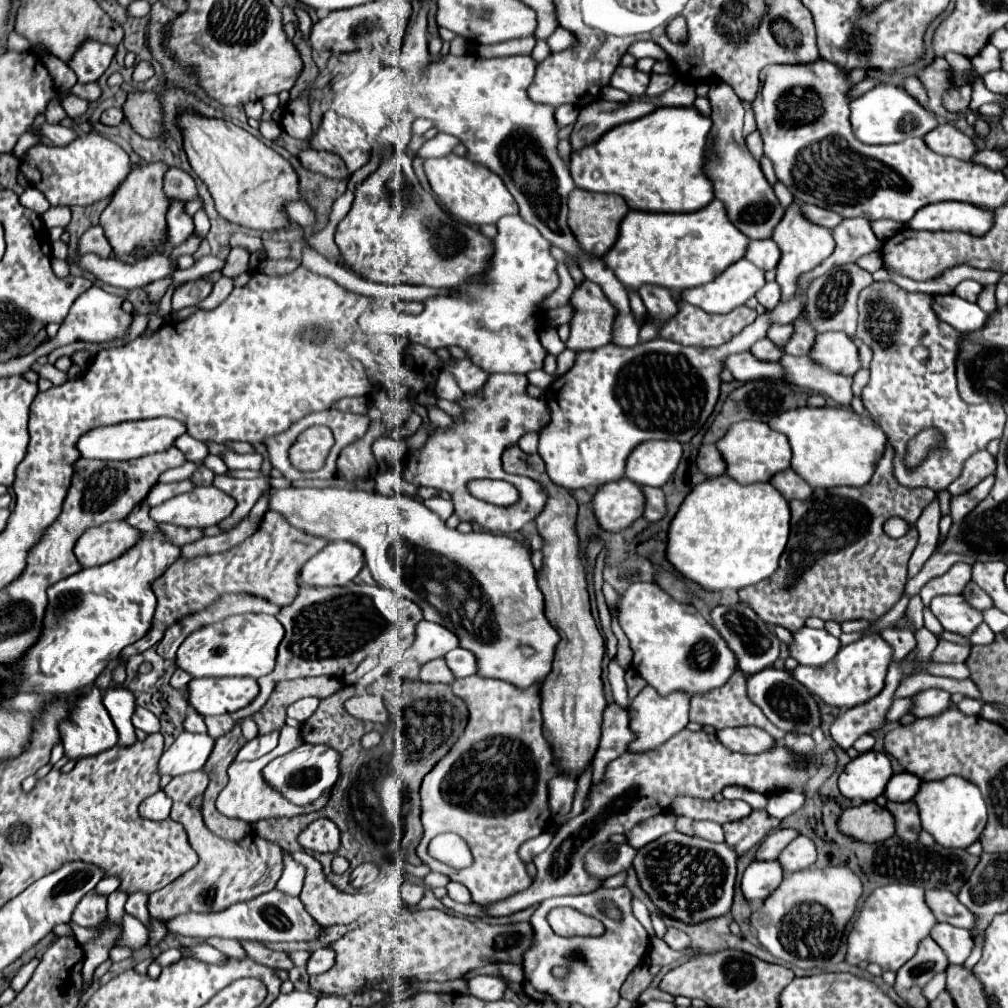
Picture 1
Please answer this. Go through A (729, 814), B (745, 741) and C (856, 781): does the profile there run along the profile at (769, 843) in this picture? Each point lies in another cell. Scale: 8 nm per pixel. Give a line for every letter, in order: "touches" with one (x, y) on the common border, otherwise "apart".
A: apart
B: apart
C: apart

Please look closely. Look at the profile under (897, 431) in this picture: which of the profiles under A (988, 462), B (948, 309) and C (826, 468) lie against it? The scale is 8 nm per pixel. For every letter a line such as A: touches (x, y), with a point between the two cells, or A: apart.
A: touches (963, 463)
B: touches (942, 320)
C: touches (880, 427)

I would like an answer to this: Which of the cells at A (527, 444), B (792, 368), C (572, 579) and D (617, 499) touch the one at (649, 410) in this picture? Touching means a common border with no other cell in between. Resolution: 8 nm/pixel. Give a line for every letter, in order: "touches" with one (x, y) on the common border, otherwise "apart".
A: touches (537, 443)
B: apart
C: touches (548, 474)
D: touches (609, 482)

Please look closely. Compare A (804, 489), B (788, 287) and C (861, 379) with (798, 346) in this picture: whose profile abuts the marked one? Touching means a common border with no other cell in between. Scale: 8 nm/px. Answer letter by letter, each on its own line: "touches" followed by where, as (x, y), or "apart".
A: apart
B: apart
C: apart

